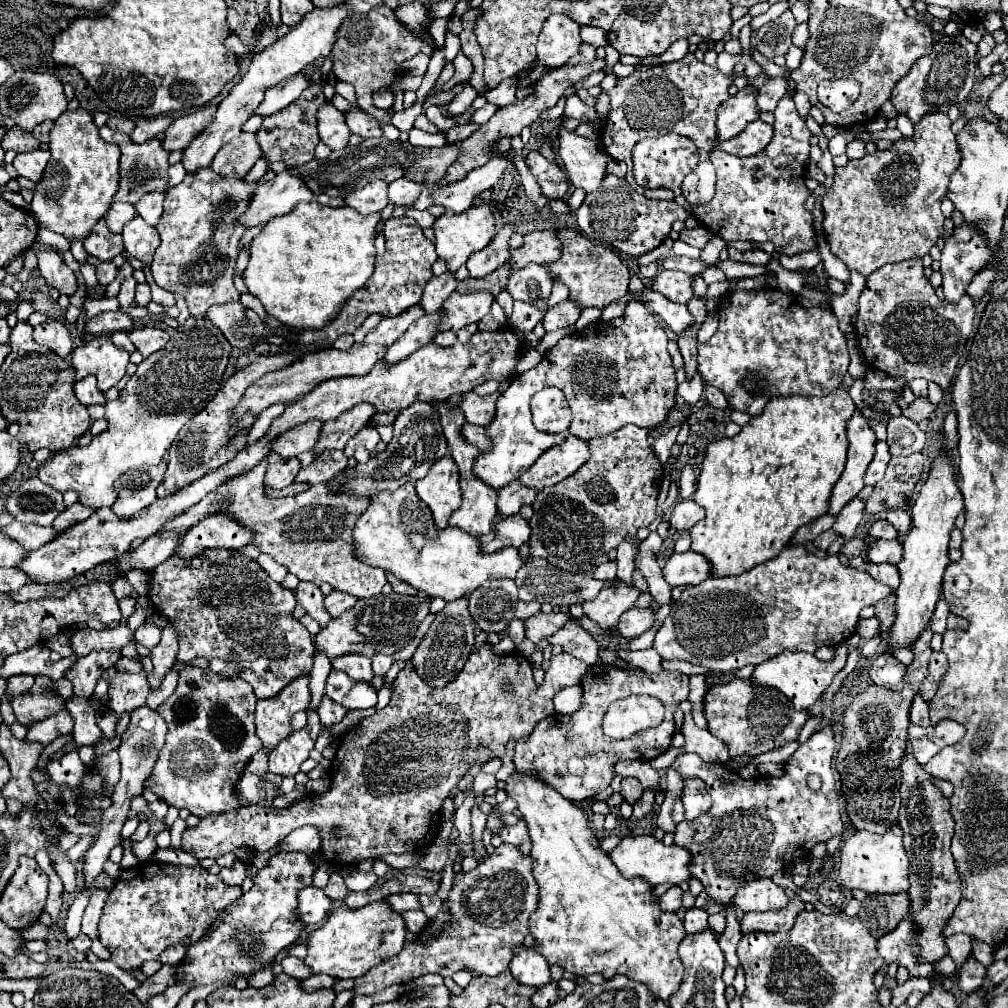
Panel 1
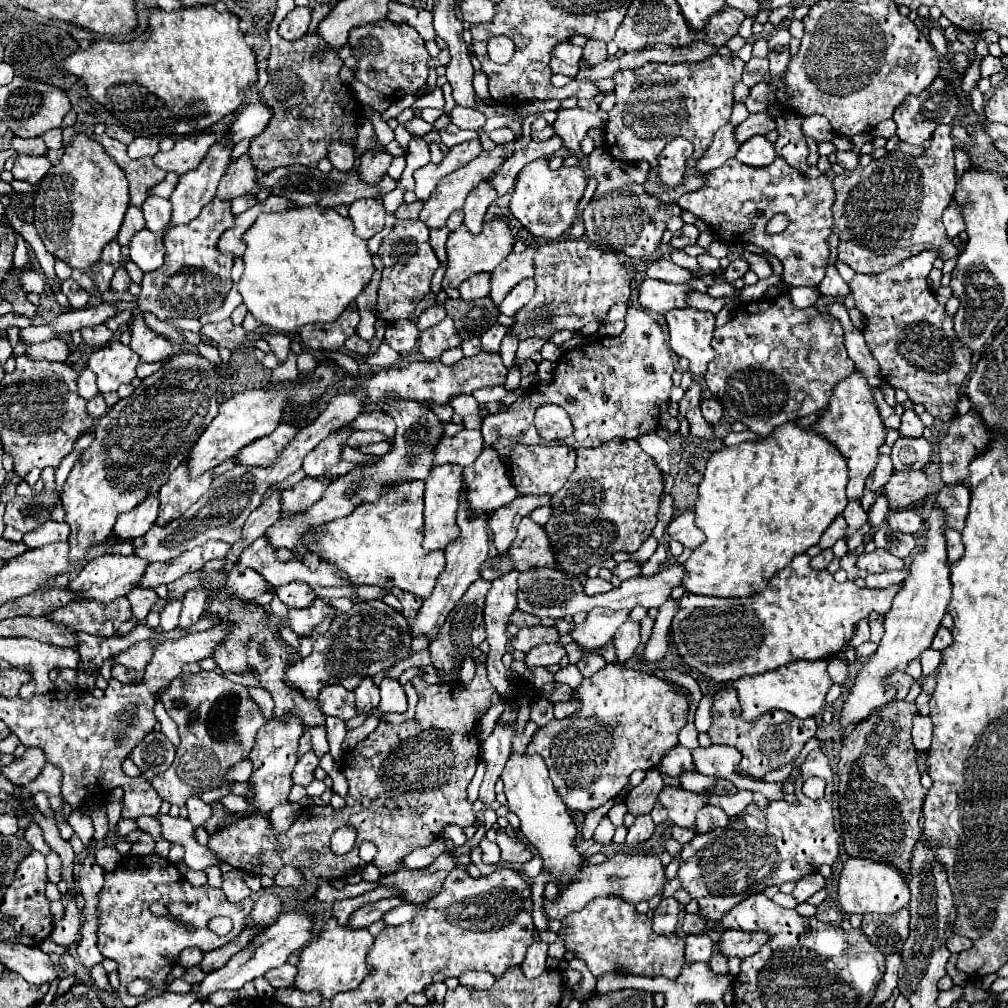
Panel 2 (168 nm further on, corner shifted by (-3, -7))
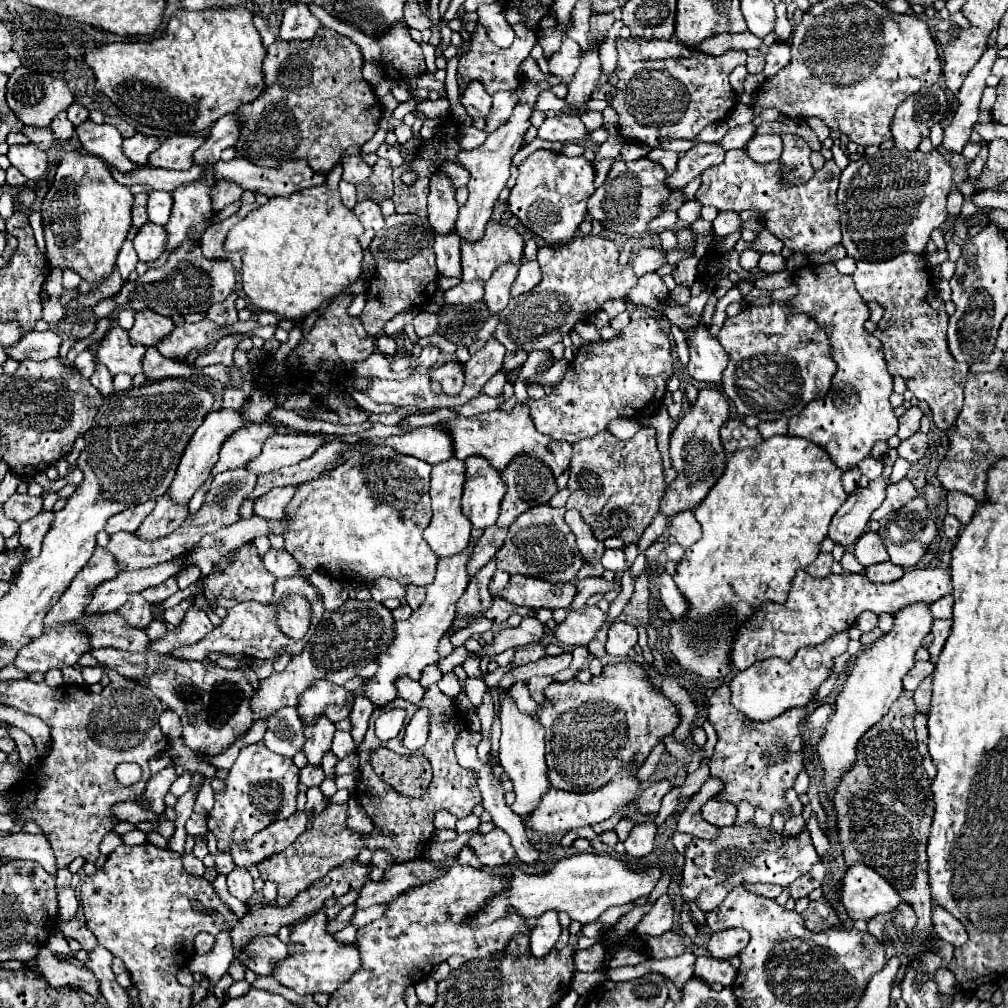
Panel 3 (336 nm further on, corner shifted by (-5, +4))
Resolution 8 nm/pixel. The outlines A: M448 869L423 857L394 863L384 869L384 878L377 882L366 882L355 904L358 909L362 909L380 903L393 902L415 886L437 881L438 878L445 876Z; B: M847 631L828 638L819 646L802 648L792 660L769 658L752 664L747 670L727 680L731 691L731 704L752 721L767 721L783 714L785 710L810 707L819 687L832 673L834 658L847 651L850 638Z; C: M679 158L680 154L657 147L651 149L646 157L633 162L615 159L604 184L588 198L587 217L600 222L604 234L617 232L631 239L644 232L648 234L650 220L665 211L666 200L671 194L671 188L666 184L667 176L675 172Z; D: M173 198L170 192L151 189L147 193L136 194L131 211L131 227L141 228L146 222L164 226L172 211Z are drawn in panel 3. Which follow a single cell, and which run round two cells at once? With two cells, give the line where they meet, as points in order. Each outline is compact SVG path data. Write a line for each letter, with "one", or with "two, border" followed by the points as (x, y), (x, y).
A: one
B: one
C: two, border (644, 157), (654, 161), (667, 175)
D: two, border (148, 192), (146, 212), (149, 220)

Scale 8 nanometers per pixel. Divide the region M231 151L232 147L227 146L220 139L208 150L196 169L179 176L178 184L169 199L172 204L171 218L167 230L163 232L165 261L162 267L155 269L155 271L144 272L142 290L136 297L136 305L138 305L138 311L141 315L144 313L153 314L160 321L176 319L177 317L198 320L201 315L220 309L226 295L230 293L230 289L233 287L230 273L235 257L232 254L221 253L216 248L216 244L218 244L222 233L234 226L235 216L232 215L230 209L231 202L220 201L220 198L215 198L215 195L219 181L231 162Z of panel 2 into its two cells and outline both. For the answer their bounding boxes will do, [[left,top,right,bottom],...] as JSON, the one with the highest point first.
[[168,139,232,228],[136,198,235,321]]

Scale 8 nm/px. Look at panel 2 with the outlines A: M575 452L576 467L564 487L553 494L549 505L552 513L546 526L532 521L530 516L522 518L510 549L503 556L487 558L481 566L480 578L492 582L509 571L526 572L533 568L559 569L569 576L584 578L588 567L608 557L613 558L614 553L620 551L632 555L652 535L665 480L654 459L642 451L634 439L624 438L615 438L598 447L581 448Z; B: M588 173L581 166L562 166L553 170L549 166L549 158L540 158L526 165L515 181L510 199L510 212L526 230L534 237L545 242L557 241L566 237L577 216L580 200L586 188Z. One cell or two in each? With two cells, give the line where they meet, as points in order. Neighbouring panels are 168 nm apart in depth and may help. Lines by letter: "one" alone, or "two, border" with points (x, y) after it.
A: two, border (545, 526), (544, 530), (548, 535), (558, 568)
B: one

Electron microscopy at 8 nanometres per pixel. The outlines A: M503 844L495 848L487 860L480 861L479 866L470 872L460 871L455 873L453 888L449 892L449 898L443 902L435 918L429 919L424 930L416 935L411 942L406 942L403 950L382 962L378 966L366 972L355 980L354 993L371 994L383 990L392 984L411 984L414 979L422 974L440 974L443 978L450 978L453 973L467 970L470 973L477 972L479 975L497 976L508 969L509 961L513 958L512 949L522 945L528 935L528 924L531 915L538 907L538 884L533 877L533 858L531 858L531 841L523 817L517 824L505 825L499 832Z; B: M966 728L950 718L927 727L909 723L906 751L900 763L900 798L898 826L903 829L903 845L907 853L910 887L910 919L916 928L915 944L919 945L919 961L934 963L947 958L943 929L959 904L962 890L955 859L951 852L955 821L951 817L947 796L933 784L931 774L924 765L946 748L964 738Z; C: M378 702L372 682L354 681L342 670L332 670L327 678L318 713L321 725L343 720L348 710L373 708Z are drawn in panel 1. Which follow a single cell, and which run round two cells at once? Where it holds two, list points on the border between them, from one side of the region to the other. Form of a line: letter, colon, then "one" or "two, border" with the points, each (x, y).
A: two, border (503, 843), (512, 844), (523, 853), (529, 855)
B: two, border (908, 739), (913, 749), (913, 756), (923, 765)
C: two, border (324, 694), (326, 693), (334, 701), (348, 709)

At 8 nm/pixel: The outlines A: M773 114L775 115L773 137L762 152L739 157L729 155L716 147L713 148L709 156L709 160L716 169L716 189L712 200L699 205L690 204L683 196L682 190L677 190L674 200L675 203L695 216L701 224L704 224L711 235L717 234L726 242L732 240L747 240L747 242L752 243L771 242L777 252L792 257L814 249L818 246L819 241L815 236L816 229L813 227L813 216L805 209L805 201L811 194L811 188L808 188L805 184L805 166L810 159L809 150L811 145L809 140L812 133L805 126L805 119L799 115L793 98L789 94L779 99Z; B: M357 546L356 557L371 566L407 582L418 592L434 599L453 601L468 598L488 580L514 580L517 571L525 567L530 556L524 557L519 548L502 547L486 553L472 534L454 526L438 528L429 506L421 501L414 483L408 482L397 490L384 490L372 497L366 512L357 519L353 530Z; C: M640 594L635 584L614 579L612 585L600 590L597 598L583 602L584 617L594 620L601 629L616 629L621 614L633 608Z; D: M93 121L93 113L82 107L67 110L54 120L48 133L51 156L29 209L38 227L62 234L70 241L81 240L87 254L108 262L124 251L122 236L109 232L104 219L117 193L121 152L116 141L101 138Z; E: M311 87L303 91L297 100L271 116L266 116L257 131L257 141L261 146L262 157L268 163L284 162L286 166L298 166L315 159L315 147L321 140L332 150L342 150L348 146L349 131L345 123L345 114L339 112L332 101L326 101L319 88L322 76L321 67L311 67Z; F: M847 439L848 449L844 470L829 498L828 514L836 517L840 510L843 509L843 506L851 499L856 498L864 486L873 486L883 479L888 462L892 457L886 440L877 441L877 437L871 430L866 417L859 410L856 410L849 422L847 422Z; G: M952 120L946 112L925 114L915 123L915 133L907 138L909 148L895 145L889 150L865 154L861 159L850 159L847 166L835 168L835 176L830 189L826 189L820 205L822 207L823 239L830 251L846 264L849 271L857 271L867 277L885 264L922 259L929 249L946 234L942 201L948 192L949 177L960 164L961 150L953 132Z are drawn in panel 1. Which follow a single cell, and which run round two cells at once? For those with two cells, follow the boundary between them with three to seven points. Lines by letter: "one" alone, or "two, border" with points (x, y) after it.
A: one
B: one
C: one
D: two, border (103, 217), (95, 223), (82, 241)
E: two, border (326, 102), (317, 110), (315, 115), (316, 129), (320, 139)
F: two, border (876, 440), (874, 444), (875, 451), (863, 475), (865, 485)
G: one

